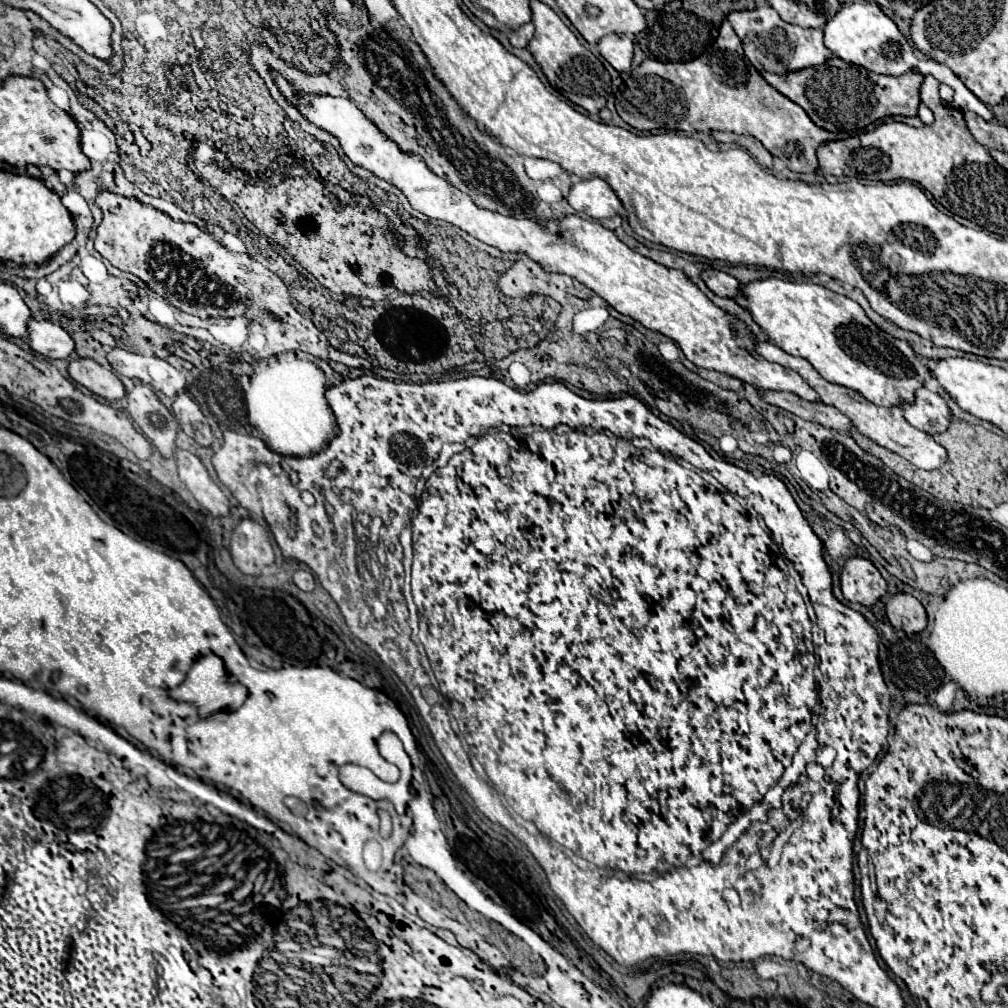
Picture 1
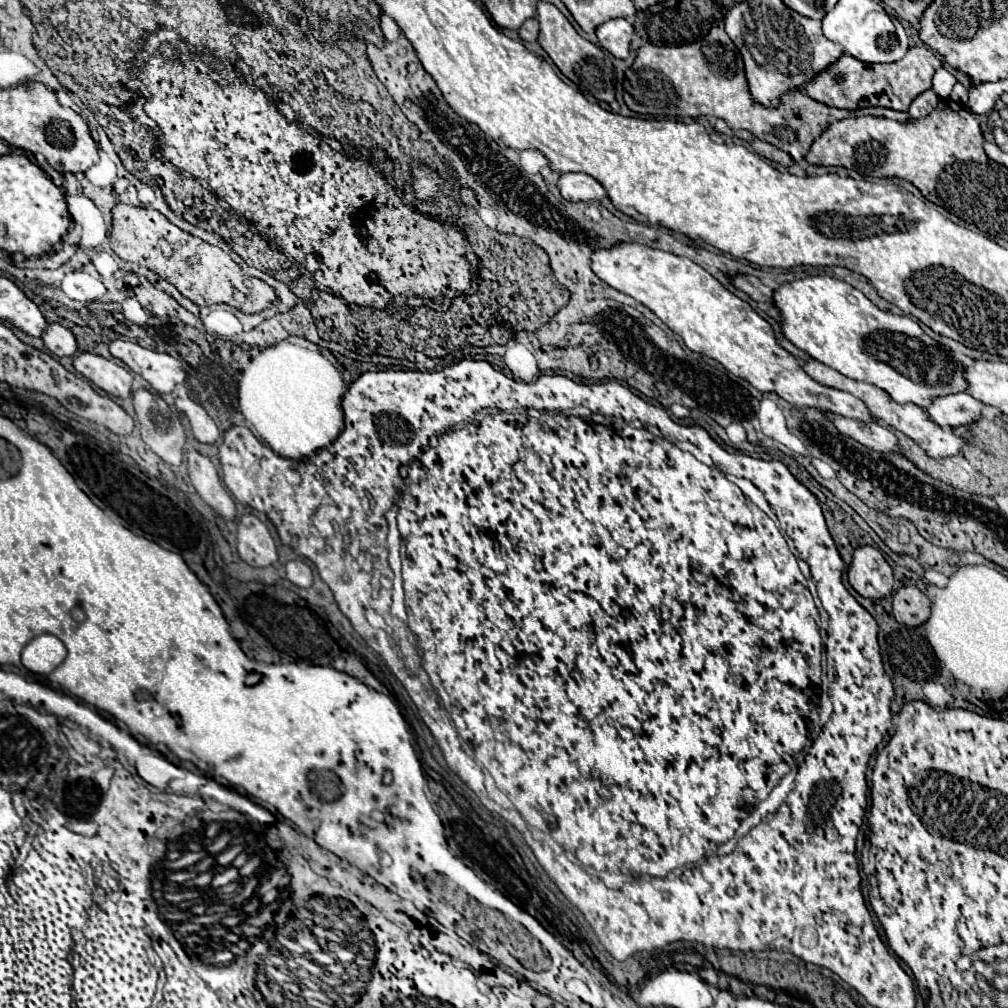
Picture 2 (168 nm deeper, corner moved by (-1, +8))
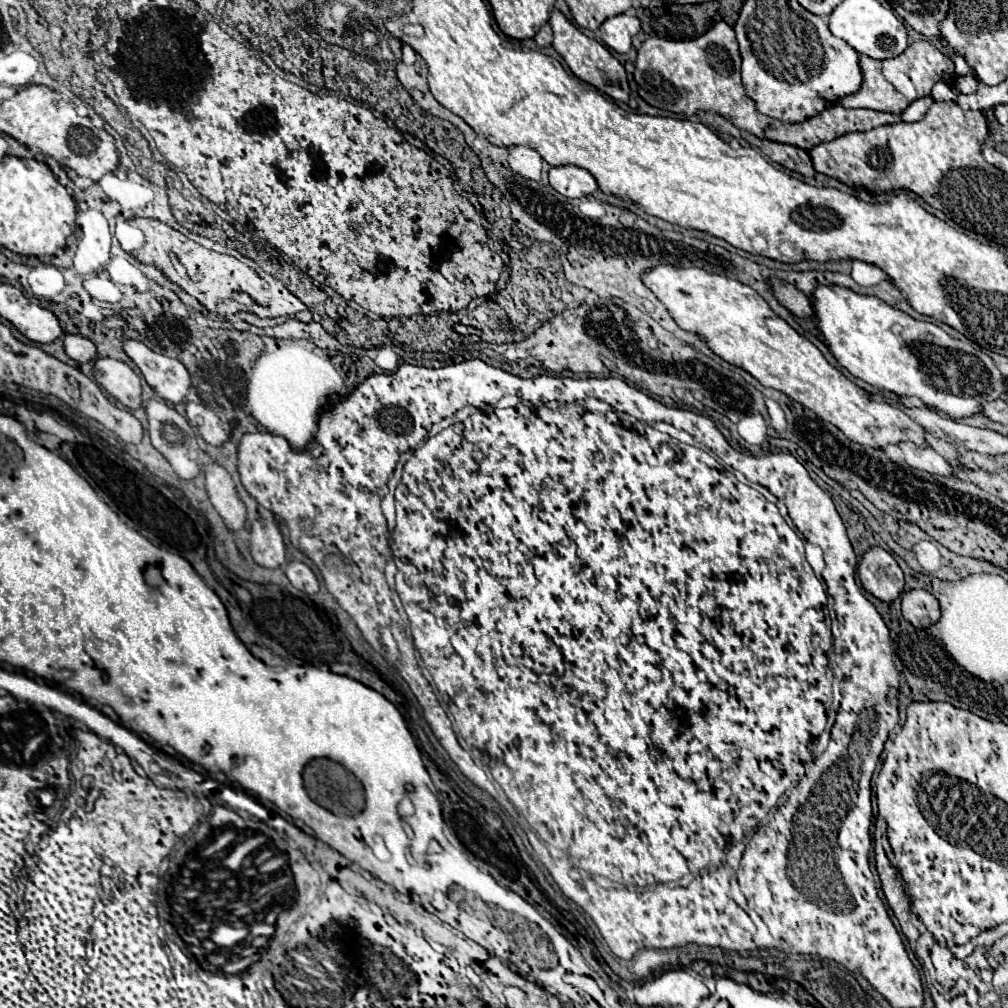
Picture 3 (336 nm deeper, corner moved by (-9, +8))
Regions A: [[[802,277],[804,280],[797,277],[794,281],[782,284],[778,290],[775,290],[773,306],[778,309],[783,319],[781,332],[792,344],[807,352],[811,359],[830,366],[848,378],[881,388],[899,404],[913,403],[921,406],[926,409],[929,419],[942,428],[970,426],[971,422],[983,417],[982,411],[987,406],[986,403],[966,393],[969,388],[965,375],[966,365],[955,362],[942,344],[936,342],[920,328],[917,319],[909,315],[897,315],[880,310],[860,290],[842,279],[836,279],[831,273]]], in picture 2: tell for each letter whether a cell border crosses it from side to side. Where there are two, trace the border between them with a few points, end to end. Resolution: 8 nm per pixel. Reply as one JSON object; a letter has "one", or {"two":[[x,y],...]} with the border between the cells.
{"A":{"two":[[965,392],[960,391],[937,396],[924,408]]}}

